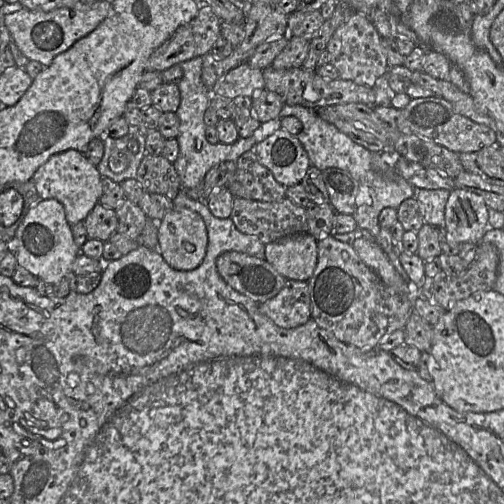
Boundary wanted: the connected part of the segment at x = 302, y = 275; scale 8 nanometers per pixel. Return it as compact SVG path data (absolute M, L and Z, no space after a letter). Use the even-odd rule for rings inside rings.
M309 233L295 234L265 245L265 259L287 280L309 281L318 262L318 241Z

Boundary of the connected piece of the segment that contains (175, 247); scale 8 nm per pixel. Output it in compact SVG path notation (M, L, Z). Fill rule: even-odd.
M174 207L159 221L158 240L158 251L172 268L190 271L200 266L205 258L208 245L207 228L198 213L187 208Z

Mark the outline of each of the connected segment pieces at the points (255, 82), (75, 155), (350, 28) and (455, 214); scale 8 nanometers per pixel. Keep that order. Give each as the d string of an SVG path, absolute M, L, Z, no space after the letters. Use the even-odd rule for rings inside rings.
M247 62L231 69L210 90L212 96L229 99L250 97L265 88L263 69L254 68Z
M70 149L55 154L41 165L32 179L39 199L56 199L65 208L68 223L72 226L84 221L102 194L102 176L97 168L90 163L83 153Z
M354 12L335 30L326 50L329 53L329 63L338 70L339 78L352 81L356 85L373 88L376 80L386 75L390 68L384 39L379 35L368 16L359 12Z
M453 188L445 207L445 229L459 243L479 244L488 224L488 207L480 195Z

